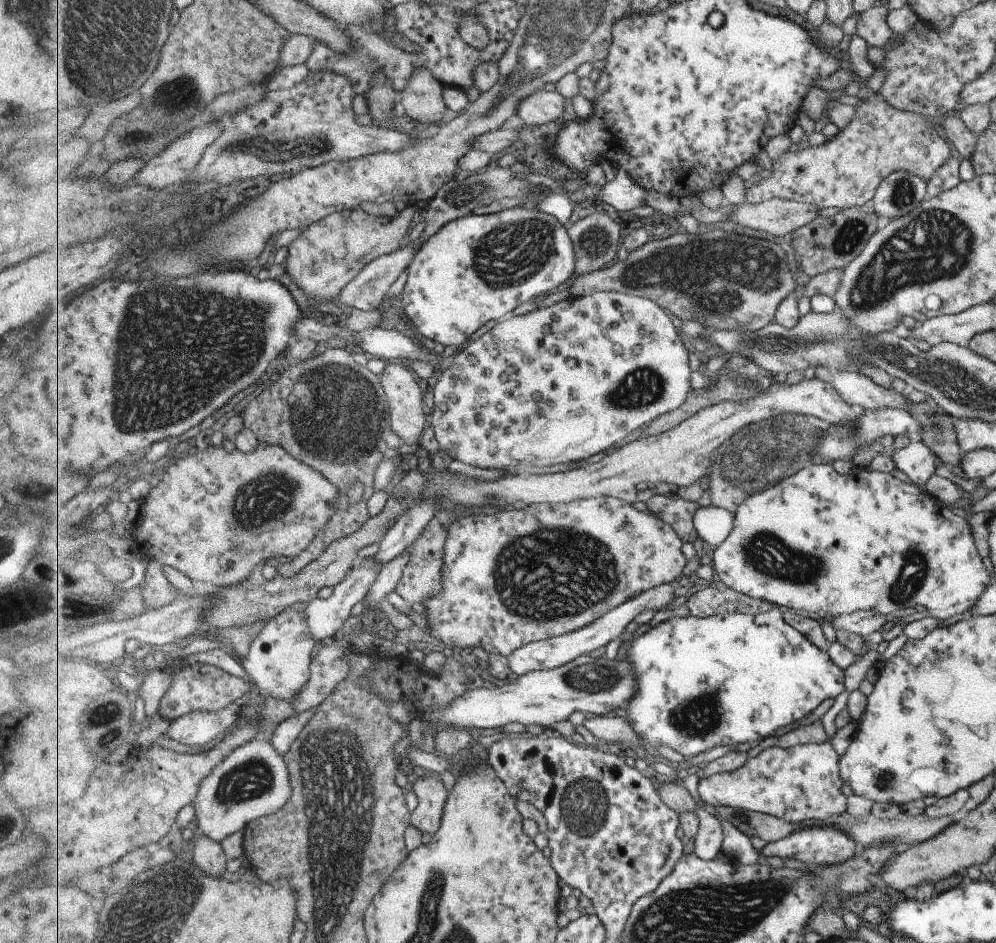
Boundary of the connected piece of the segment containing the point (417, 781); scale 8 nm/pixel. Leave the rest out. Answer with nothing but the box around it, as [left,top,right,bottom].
[410,772,449,832]

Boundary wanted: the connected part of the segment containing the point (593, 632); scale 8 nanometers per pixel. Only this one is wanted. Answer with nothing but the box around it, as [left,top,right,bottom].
[506,584,677,677]

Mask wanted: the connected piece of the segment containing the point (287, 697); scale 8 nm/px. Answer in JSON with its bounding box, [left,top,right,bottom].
[239,602,315,702]

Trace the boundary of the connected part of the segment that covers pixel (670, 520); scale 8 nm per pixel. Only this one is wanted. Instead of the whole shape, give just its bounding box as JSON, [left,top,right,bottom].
[653,493,699,543]

